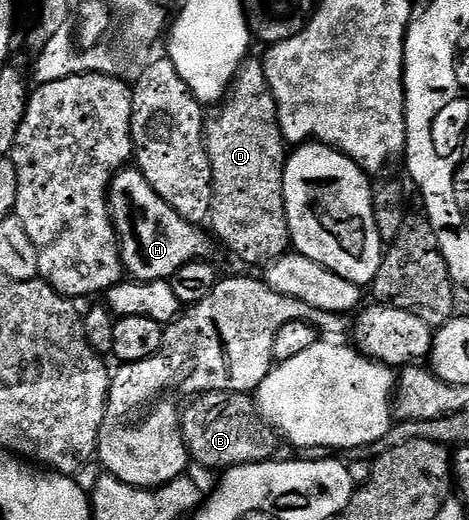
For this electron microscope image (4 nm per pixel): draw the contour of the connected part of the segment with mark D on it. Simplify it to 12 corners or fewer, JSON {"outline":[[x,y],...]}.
{"outline":[[265,67],[204,124],[208,224],[244,263],[288,252],[288,145]]}

